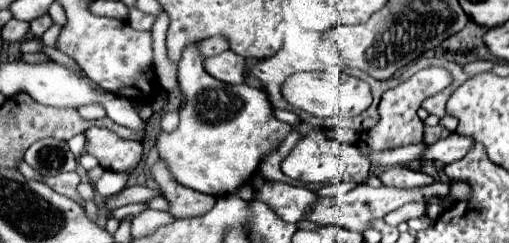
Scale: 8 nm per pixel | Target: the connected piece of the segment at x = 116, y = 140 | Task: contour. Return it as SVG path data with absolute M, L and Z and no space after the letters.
M88 127L84 131L88 153L94 155L104 169L126 171L134 169L142 157L142 143L126 141L104 127Z

